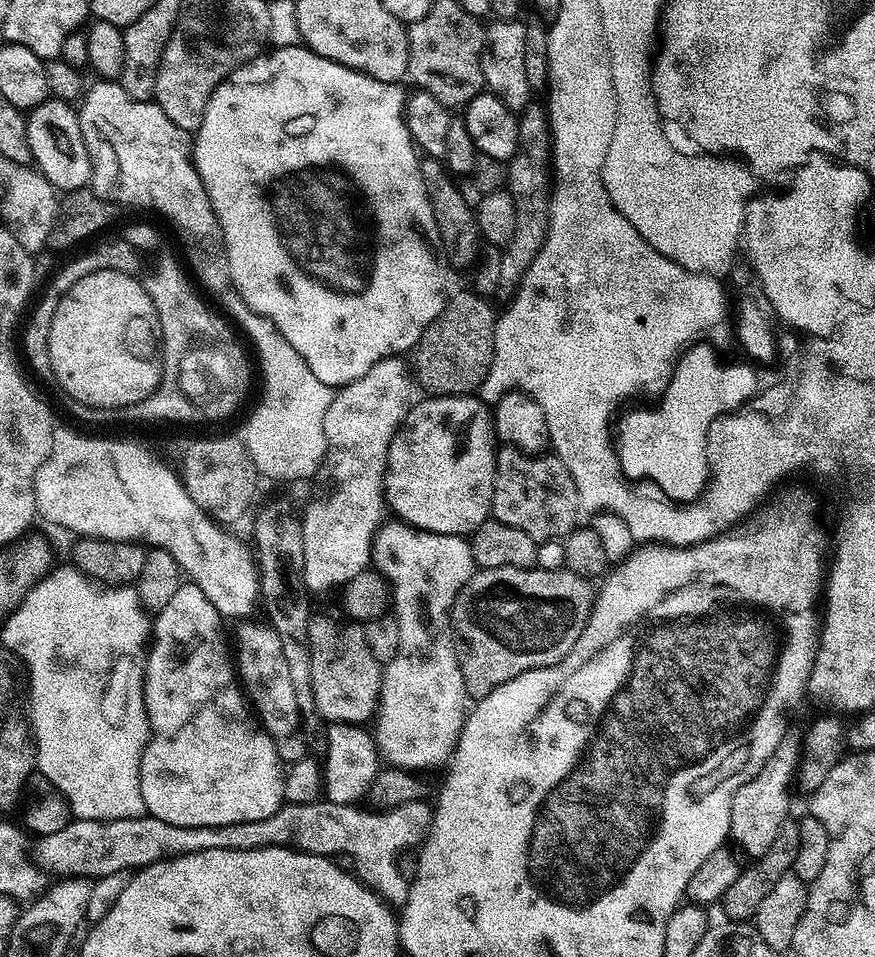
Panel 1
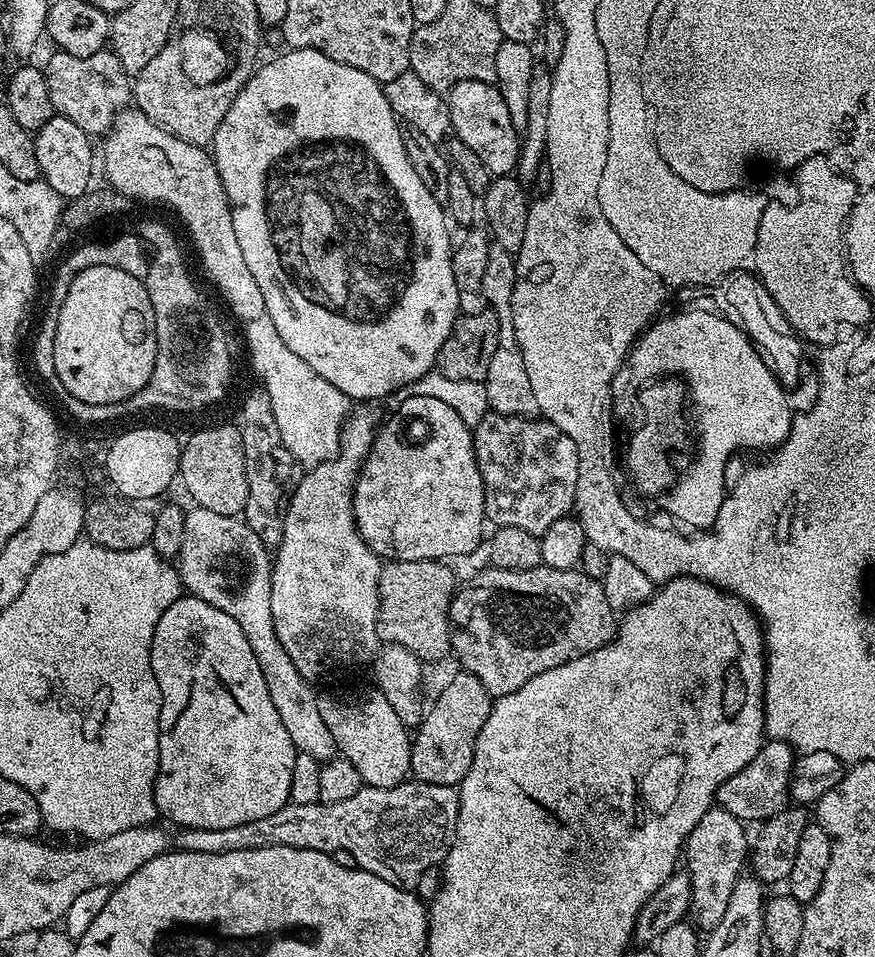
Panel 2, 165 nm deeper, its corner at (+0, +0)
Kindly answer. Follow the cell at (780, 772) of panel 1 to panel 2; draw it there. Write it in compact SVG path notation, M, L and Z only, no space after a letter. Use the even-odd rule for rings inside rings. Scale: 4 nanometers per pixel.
M716 806L709 812L704 814L698 826L694 828L688 836L688 843L682 853L683 859L688 859L686 871L690 882L692 883L692 906L691 915L696 915L695 923L701 929L710 930L714 926L718 926L718 922L722 922L722 918L726 914L726 906L730 906L730 894L734 894L734 886L736 879L745 871L746 861L750 856L750 832L746 829L745 821L739 820L734 814L730 814L725 808Z

